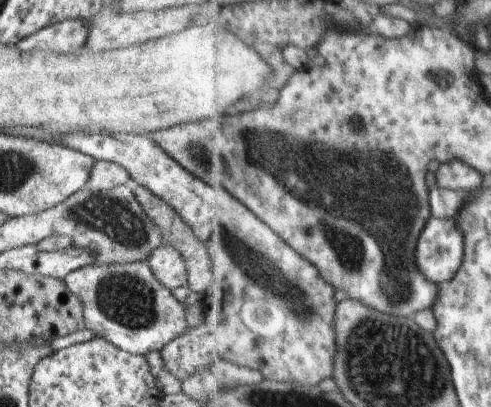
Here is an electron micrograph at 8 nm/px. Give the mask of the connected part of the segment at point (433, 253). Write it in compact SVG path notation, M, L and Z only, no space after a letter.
M433 216L419 238L418 266L428 279L442 286L443 283L458 276L463 268L463 262L466 261L466 252L465 234L459 228L457 218L441 219Z

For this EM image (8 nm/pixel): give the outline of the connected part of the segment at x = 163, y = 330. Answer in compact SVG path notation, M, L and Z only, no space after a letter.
M144 261L86 265L65 276L65 285L81 300L86 329L124 352L140 355L161 350L171 340L184 334L188 307L179 302Z

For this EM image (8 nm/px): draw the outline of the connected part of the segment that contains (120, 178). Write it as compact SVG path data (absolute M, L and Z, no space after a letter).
M97 160L91 168L85 188L91 191L109 191L120 185L131 184L131 178L119 164Z

